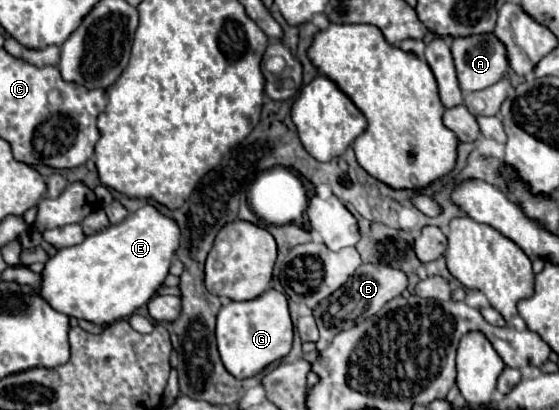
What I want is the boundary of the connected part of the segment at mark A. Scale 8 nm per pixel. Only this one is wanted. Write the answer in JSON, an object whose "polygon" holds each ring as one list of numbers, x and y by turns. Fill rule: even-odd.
{"polygon":[[493,33,457,37,451,43,451,53,463,91,481,91,507,75,507,51]]}

